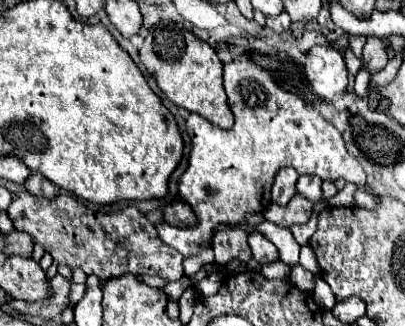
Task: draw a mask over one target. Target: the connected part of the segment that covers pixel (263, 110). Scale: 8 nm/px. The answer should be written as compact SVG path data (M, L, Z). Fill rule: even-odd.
M235 59L223 65L223 85L227 103L235 115L231 129L217 129L197 113L187 117L191 155L189 167L179 179L179 197L191 205L197 225L193 225L193 229L179 229L165 223L155 225L161 241L177 249L183 257L199 255L211 247L217 225L235 225L241 223L247 213L267 209L271 203L273 177L281 167L291 165L299 175L315 175L321 181L343 177L347 183L365 183L365 171L345 149L335 123L295 93L283 91L265 69L249 59Z

